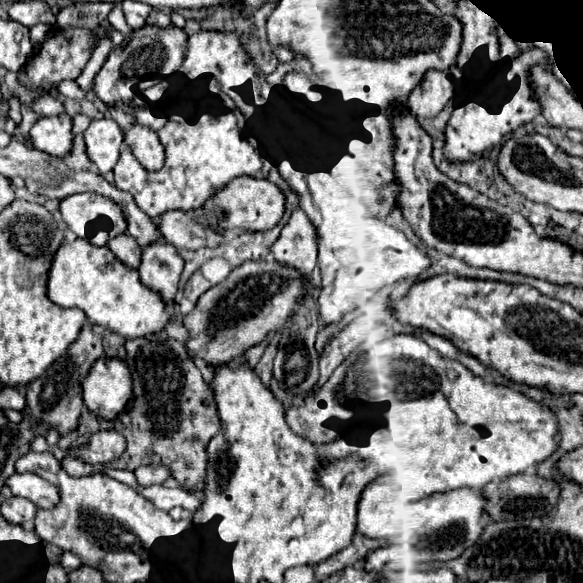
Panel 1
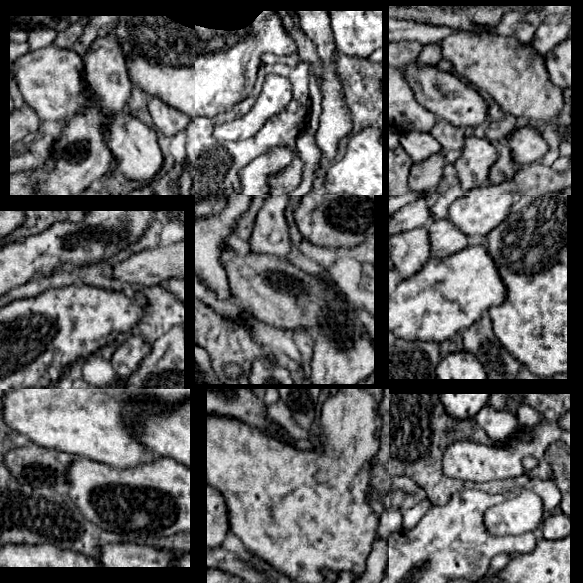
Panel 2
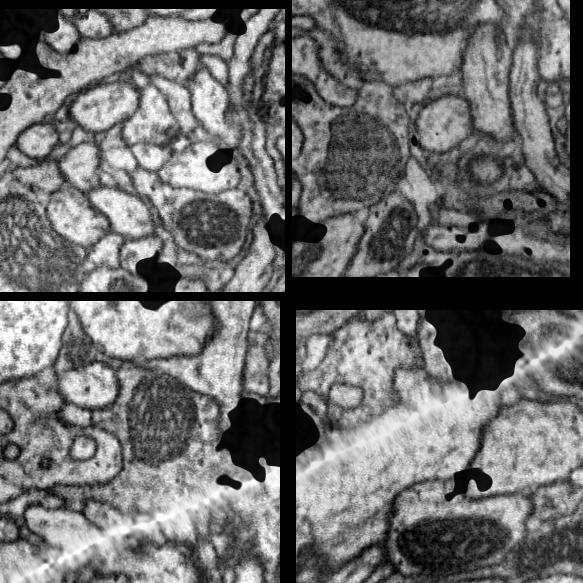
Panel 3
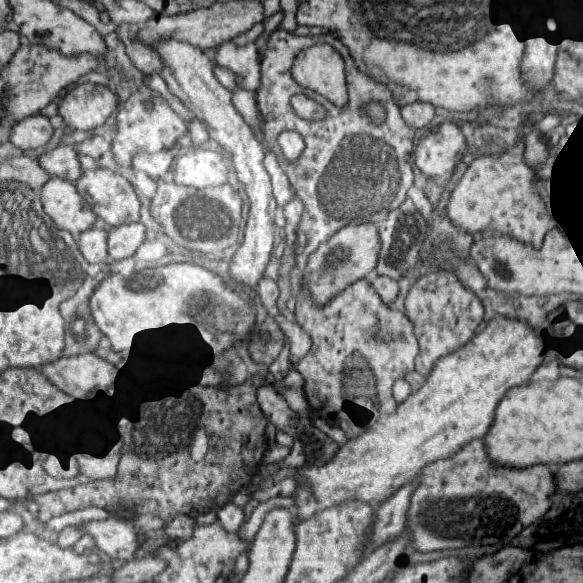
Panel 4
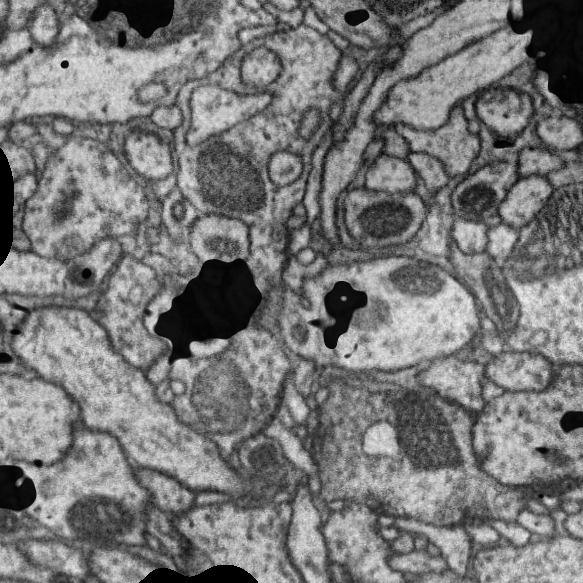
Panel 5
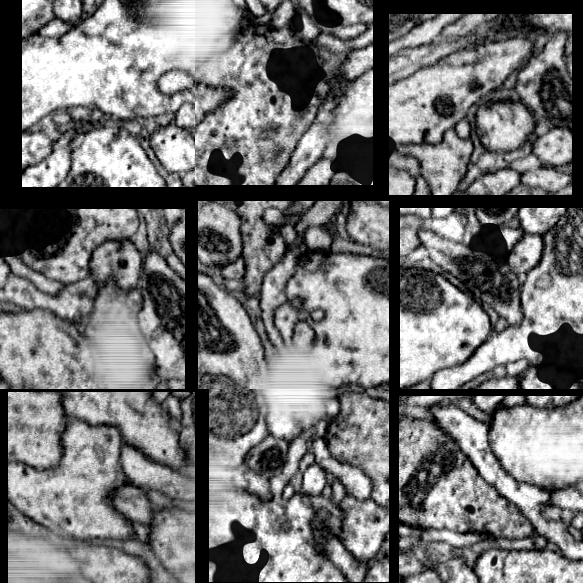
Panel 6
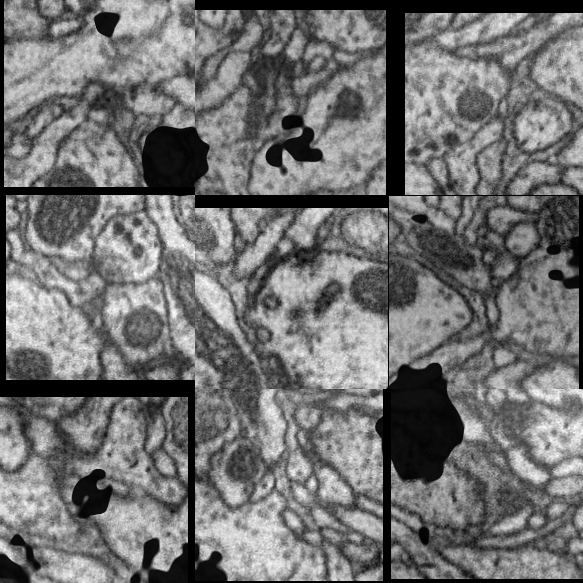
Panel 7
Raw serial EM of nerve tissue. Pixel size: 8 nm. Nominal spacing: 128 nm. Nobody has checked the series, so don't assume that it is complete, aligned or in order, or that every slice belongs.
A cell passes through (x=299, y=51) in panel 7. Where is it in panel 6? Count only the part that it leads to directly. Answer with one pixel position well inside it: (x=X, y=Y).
(x=280, y=17)

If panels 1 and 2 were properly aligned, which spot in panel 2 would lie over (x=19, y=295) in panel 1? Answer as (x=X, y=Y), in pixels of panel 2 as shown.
(x=545, y=295)

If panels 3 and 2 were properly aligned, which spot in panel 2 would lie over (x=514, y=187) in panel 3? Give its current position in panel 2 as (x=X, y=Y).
(x=50, y=222)

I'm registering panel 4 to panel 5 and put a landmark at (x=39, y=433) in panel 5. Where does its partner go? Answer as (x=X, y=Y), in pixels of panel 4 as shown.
(x=543, y=433)

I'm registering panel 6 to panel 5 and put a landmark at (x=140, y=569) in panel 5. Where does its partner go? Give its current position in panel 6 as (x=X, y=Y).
(x=148, y=572)

